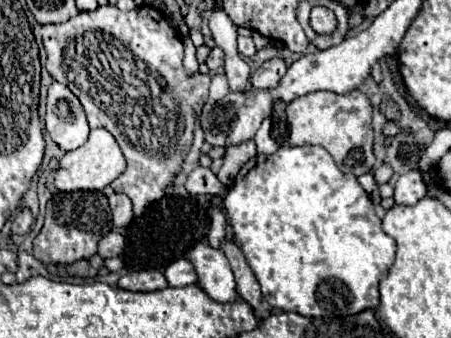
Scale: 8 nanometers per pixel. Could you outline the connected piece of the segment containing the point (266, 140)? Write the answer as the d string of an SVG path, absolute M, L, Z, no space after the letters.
M270 117L264 119L262 127L258 129L258 133L256 133L256 137L254 137L254 143L256 143L256 151L258 151L258 153L270 155L270 153L274 153L274 151L278 149L278 143L270 137Z

